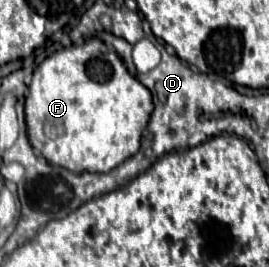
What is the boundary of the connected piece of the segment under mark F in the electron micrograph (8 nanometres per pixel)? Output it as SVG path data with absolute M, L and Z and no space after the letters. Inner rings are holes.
M89 38L81 46L69 46L47 56L37 66L25 98L25 124L31 146L49 164L63 166L75 174L85 170L109 172L139 150L141 132L149 122L151 110L151 92L127 72L117 52L105 46L101 40Z

